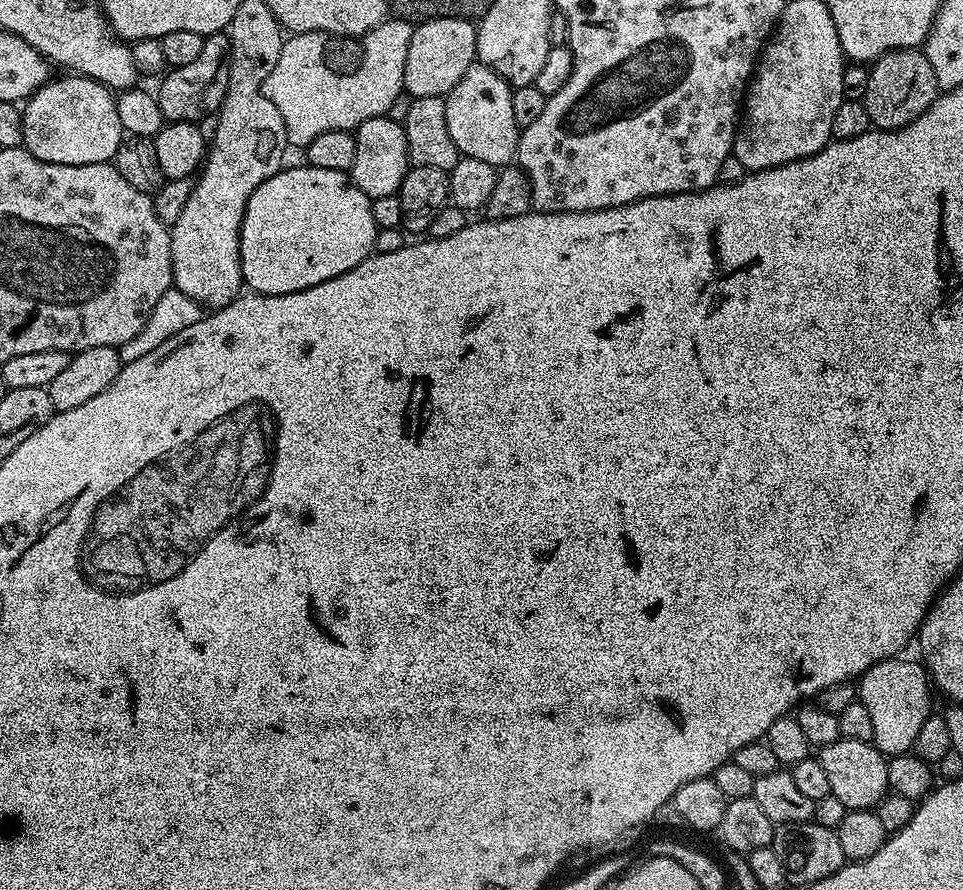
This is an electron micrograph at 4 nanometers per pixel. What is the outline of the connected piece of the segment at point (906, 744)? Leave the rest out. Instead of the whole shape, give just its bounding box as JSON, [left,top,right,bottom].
[858,658,934,758]

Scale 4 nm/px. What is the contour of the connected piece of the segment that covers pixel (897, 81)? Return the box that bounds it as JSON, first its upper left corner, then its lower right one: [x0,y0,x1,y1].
[862,48,940,130]

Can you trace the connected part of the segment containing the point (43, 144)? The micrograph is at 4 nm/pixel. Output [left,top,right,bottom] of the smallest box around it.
[22,74,126,164]

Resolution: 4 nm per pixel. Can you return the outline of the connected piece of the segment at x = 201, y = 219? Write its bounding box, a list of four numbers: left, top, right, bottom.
[170,22,290,310]

